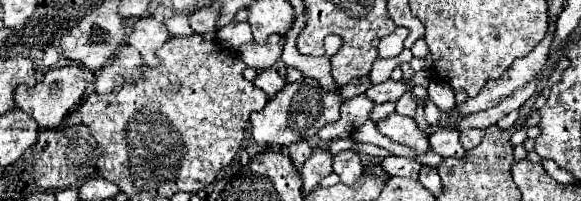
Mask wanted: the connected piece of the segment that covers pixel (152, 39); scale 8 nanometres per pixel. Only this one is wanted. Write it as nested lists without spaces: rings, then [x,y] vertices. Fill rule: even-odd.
[[[141,17],[139,21],[135,21],[133,25],[131,25],[131,33],[129,33],[129,37],[127,37],[127,43],[129,45],[133,45],[139,53],[141,53],[141,57],[143,57],[143,61],[149,65],[149,67],[155,67],[157,65],[157,55],[155,55],[155,51],[165,43],[169,39],[169,31],[167,31],[167,27],[161,23],[161,21],[157,21],[157,19],[153,19],[153,17]]]

